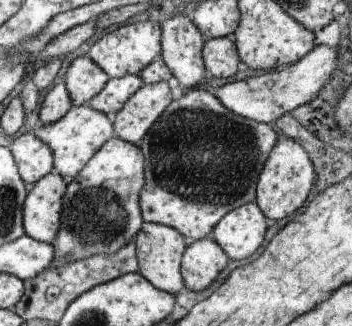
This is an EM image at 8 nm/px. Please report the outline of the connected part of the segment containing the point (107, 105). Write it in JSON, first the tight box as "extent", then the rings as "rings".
{"extent":[91,75,145,116],"rings":[[[139,75],[110,78],[103,92],[92,100],[91,107],[108,116],[116,115],[145,83]]]}

